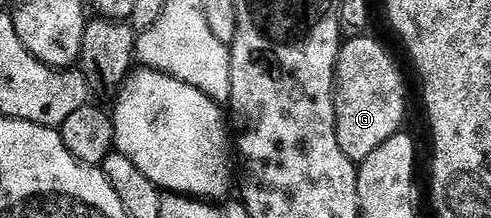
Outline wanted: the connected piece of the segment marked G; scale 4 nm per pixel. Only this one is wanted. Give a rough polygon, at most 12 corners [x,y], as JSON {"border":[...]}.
{"border":[[373,35],[337,56],[343,155],[360,163],[402,132],[405,85]]}

